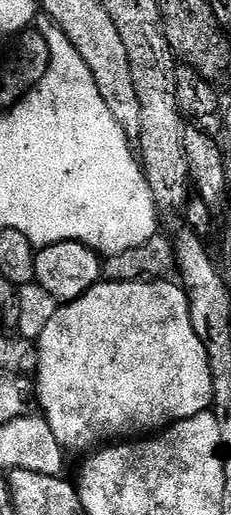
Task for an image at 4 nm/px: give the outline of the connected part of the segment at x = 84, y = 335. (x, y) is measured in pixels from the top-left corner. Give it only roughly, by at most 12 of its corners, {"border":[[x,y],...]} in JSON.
{"border":[[171,279],[103,281],[39,336],[65,451],[211,409]]}

